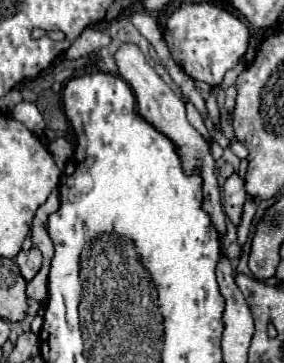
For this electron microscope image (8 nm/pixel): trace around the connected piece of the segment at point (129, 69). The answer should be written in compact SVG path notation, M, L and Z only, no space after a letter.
M123 45L117 53L115 53L115 61L119 65L119 75L131 85L133 93L135 93L135 99L137 99L137 111L139 115L149 123L153 125L159 133L163 133L165 137L169 137L175 147L177 147L177 153L181 157L181 165L183 165L183 171L185 175L191 175L191 173L199 173L201 179L203 179L203 187L201 187L201 195L203 195L203 209L209 213L211 217L211 223L213 227L217 229L219 237L225 235L227 227L225 227L225 213L223 213L223 207L221 207L221 197L219 197L219 183L217 183L217 177L215 177L215 159L211 157L211 151L209 151L209 145L207 141L203 139L201 133L197 133L187 117L185 117L185 103L171 91L171 87L167 83L163 83L163 79L153 71L153 67L145 61L143 53L139 51L139 47L135 45Z

